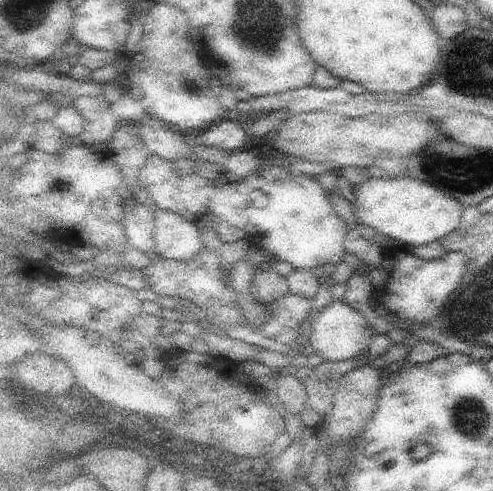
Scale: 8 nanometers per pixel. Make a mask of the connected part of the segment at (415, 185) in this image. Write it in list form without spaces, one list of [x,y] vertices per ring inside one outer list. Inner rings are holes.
[[[410,175],[387,179],[370,177],[357,185],[354,196],[350,204],[357,222],[400,241],[404,247],[445,238],[460,226],[464,209],[454,197]]]

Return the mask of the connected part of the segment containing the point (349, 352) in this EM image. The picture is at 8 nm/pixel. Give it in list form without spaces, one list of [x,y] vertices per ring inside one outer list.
[[[337,300],[332,301],[330,306],[316,314],[311,329],[309,337],[304,341],[305,350],[319,354],[325,361],[332,363],[342,362],[362,354],[368,350],[372,337],[376,335],[373,327],[358,310]]]

